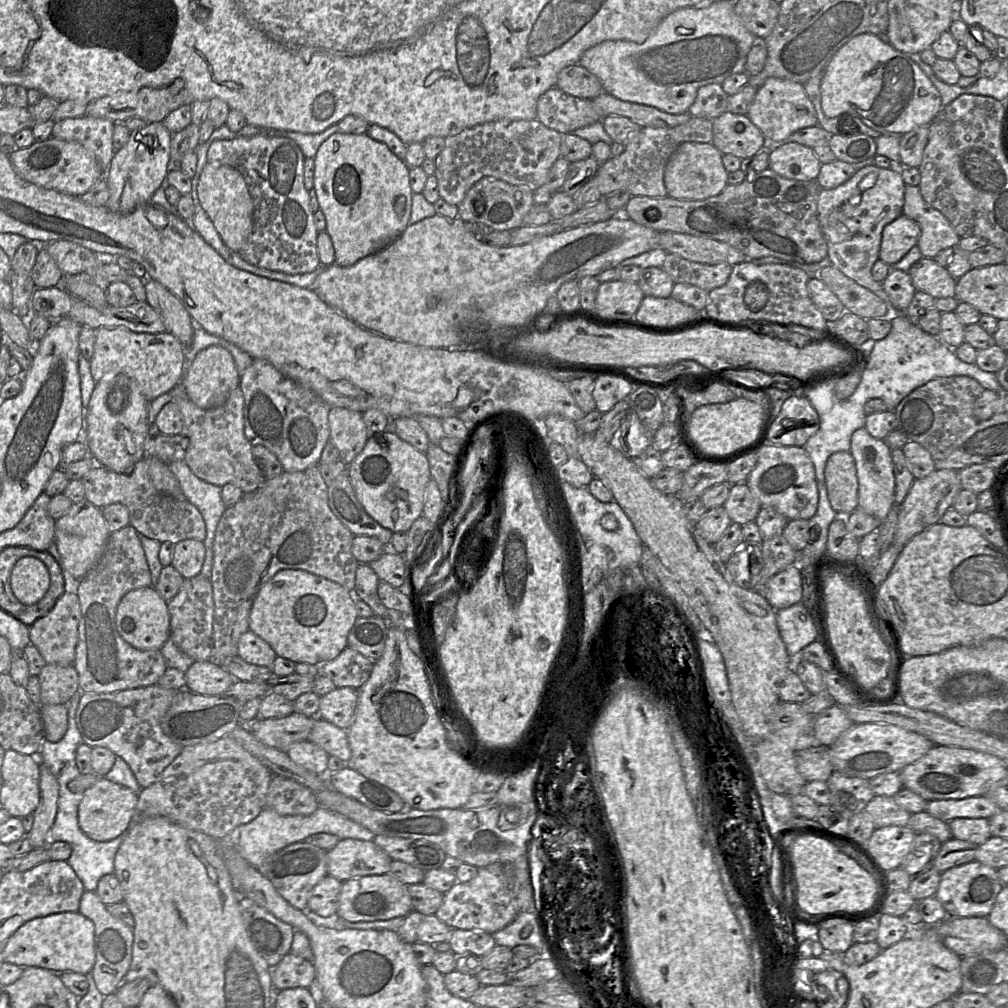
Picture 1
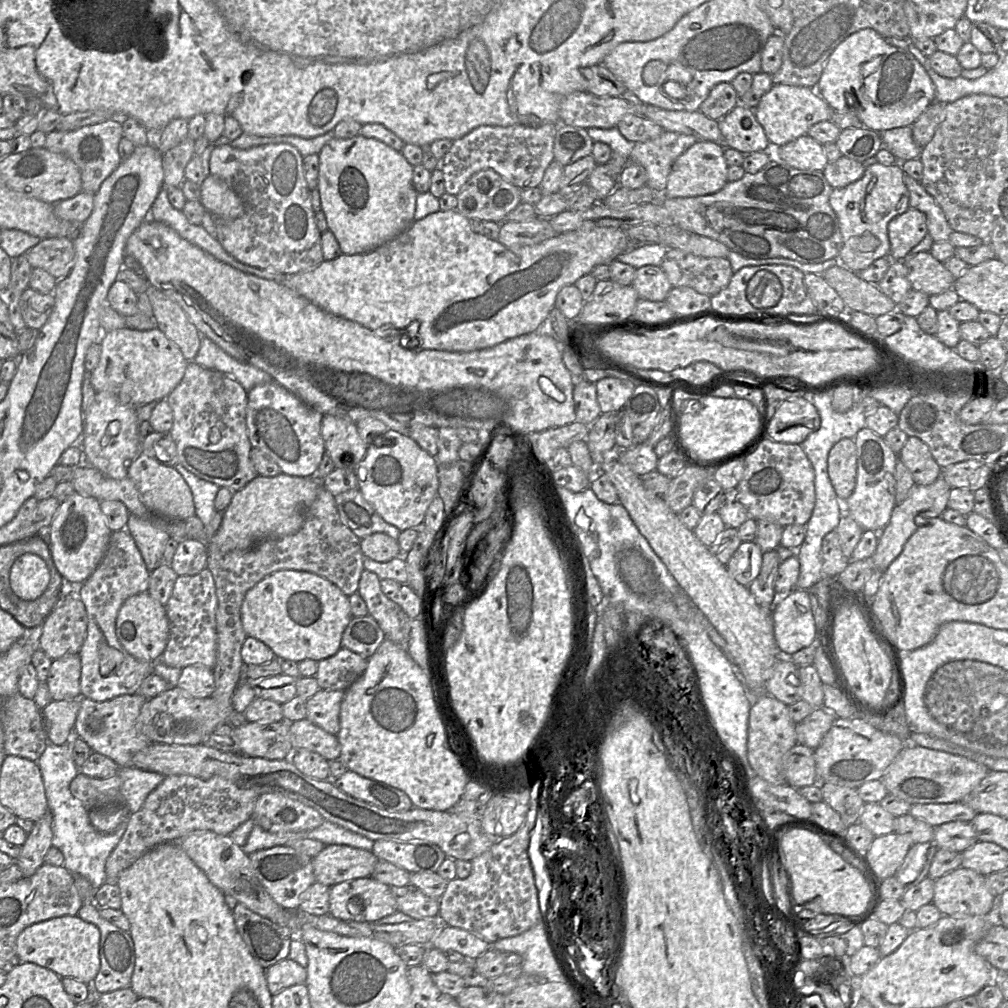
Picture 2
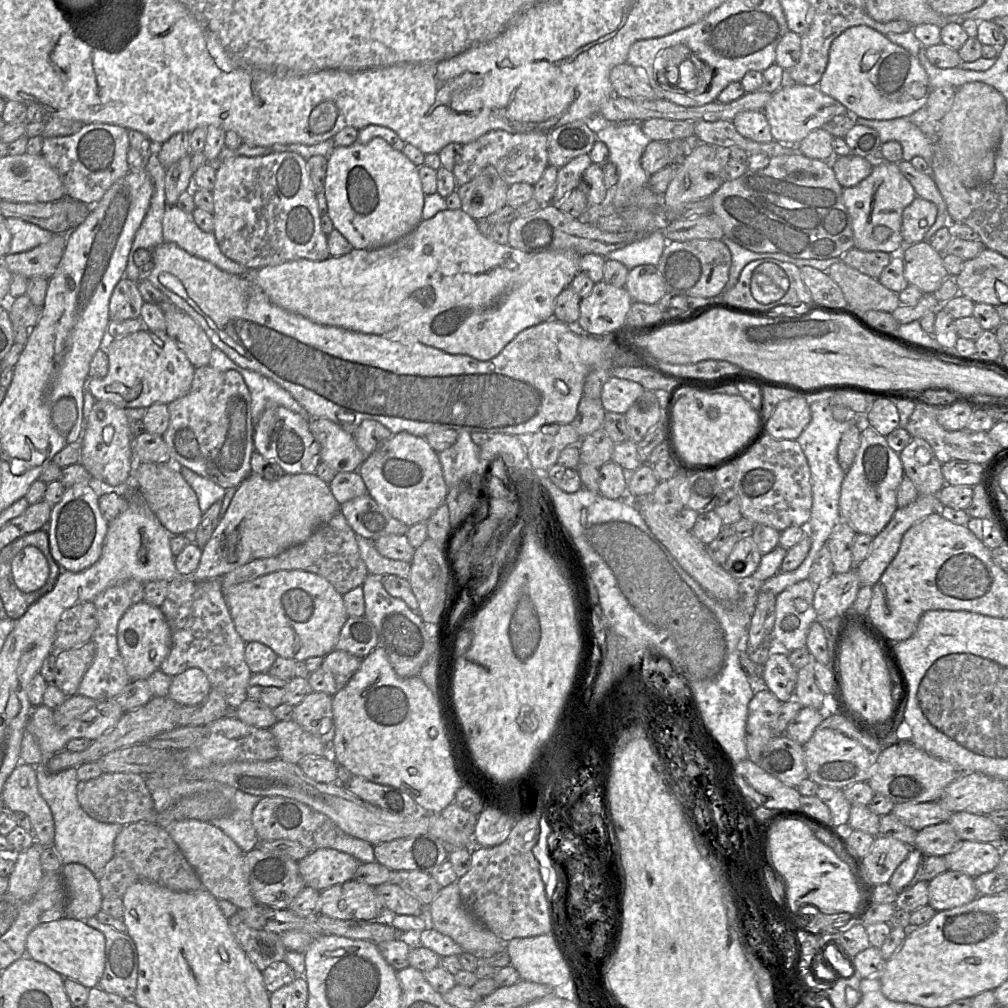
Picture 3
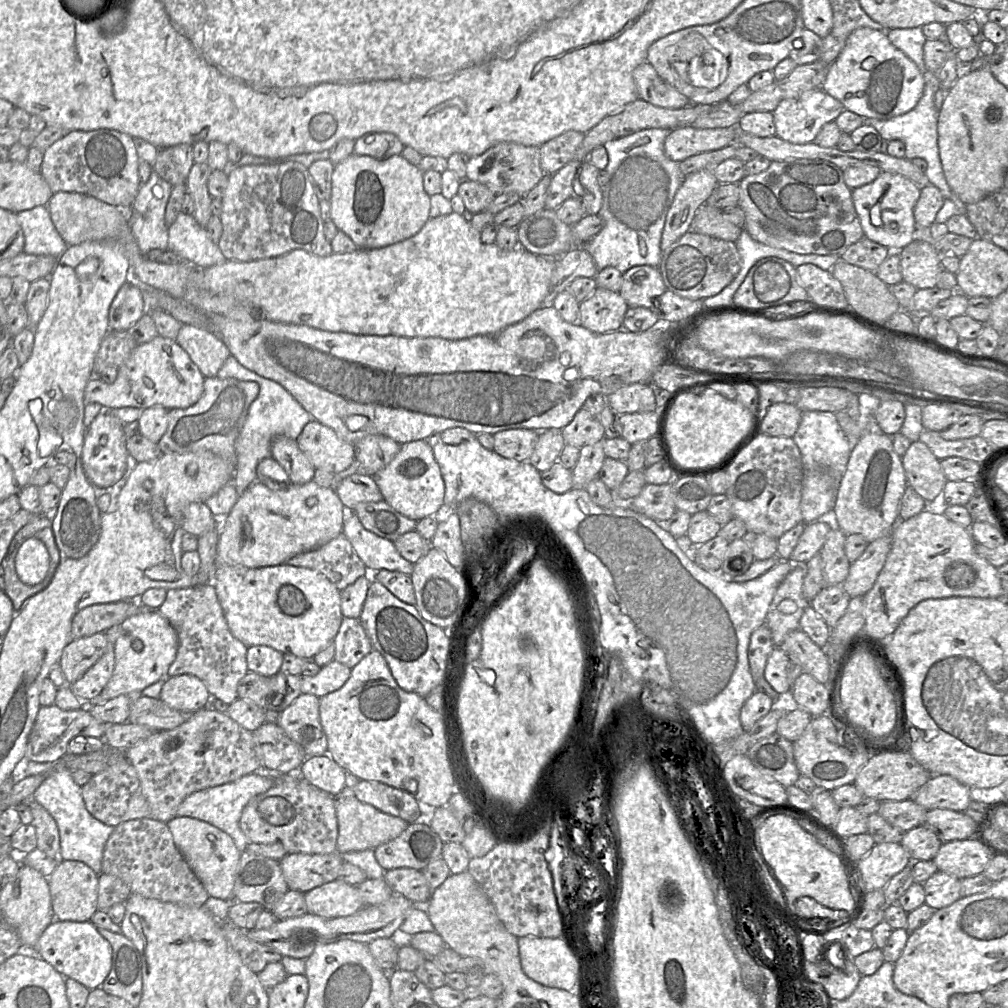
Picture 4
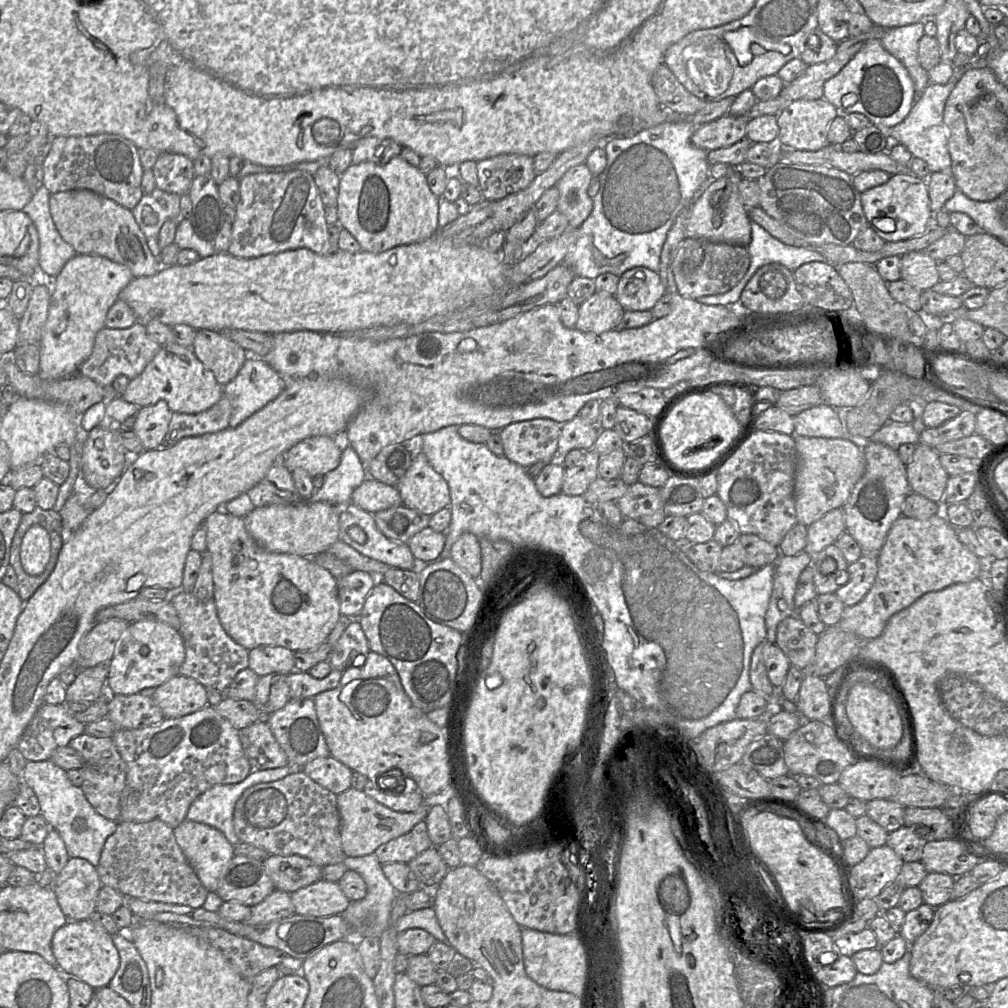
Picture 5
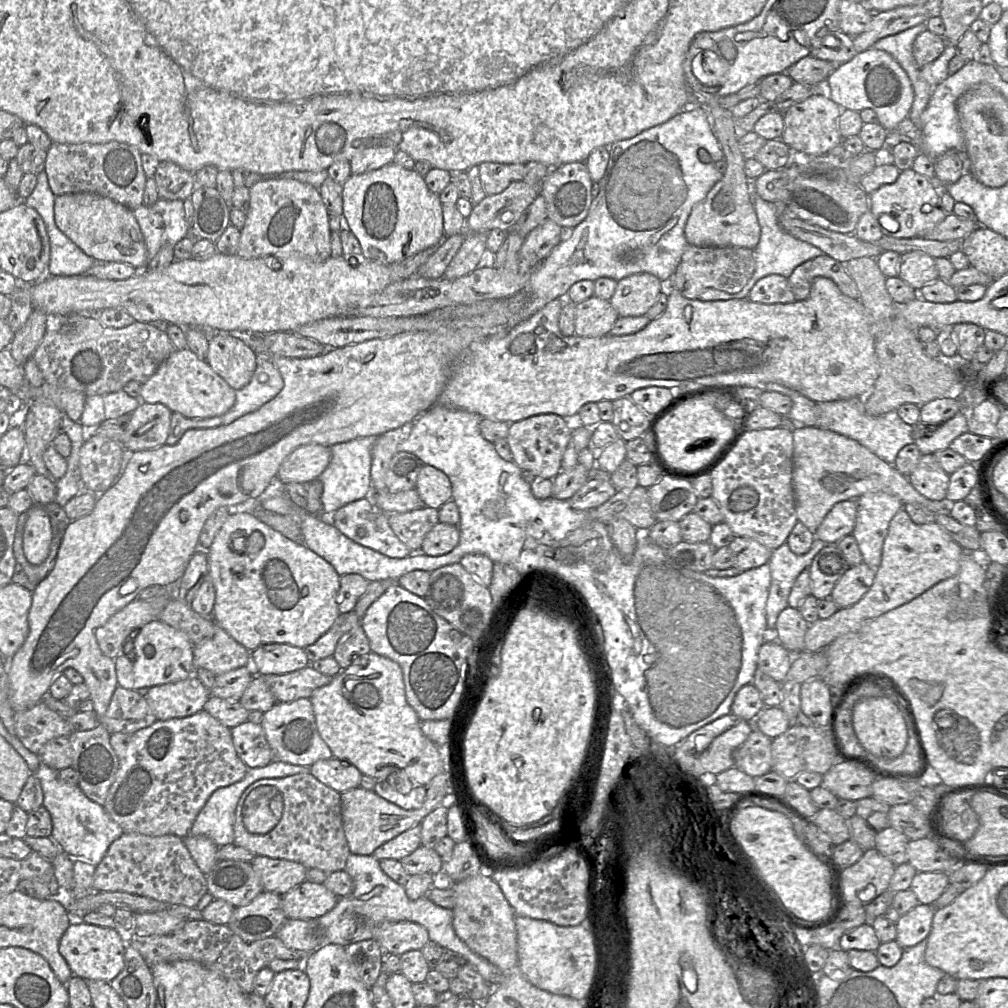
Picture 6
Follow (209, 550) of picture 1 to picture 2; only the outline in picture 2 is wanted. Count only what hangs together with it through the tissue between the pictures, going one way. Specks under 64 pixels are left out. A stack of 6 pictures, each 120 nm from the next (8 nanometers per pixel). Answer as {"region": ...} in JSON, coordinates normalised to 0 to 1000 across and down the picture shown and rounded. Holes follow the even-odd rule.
{"region":[[[176,459],[173,464],[180,470],[188,483],[194,511],[204,522],[215,508],[212,498],[218,483],[210,478],[195,473],[187,467],[180,459]]]}

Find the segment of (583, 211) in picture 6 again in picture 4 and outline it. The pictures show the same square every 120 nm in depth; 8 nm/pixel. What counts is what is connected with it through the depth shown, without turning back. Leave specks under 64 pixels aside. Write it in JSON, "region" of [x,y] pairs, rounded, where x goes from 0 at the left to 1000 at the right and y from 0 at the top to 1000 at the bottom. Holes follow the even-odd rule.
{"region":[[[583,159],[577,161],[569,179],[568,193],[574,195],[581,213],[592,212],[597,204],[597,188],[593,182],[595,169]]]}

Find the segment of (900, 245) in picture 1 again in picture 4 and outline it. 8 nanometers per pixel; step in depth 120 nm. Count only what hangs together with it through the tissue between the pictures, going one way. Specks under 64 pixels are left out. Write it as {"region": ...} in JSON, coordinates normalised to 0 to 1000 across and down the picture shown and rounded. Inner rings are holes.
{"region":[[[922,183],[914,188],[913,195],[907,205],[907,217],[911,234],[919,234],[920,228],[928,219],[931,209],[937,203],[934,189]]]}

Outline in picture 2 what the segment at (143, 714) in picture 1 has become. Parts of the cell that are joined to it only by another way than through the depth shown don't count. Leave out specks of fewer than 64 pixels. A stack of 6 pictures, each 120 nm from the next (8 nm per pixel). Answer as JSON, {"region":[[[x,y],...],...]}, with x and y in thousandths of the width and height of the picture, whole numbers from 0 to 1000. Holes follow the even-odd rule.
{"region":[[[136,688],[120,689],[103,696],[80,691],[73,725],[76,731],[88,739],[91,746],[111,753],[119,762],[131,761],[133,748],[150,738],[135,722],[136,712],[145,695],[144,691]]]}

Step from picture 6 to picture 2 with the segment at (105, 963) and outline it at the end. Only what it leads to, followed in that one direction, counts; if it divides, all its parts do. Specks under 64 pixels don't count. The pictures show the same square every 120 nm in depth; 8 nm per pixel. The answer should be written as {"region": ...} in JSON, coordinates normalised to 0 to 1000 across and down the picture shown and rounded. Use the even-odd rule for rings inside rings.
{"region":[[[64,908],[26,920],[16,933],[16,952],[52,962],[61,970],[72,970],[84,976],[93,972],[98,960],[99,924],[77,908]]]}

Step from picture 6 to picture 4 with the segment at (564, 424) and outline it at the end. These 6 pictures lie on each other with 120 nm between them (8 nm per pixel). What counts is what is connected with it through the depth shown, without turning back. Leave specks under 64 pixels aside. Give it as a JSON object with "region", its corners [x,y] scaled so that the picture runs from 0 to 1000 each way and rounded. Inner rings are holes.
{"region":[[[514,425],[491,430],[489,447],[503,455],[523,458],[529,449],[535,429],[537,428]]]}

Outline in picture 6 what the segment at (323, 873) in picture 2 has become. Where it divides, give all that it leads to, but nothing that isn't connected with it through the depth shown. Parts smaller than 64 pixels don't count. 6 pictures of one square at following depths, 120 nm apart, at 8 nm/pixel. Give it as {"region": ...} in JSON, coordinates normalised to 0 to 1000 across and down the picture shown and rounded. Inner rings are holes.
{"region":[[[254,849],[248,856],[257,869],[262,884],[277,889],[305,874],[305,861],[296,855]]]}

